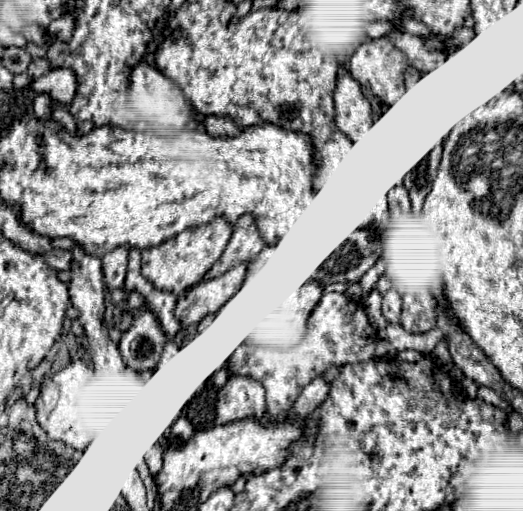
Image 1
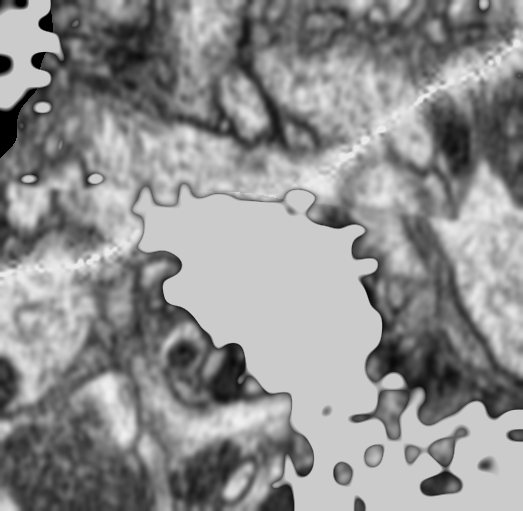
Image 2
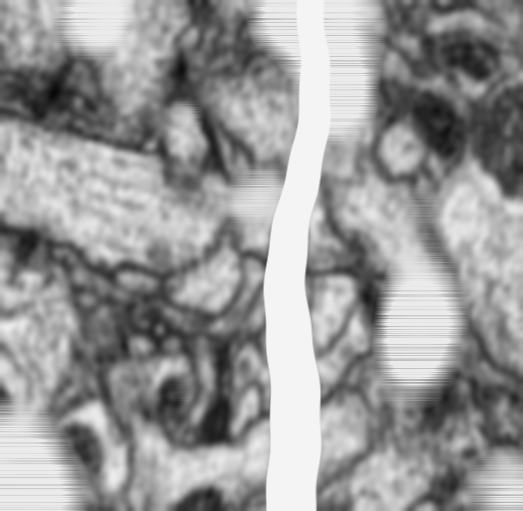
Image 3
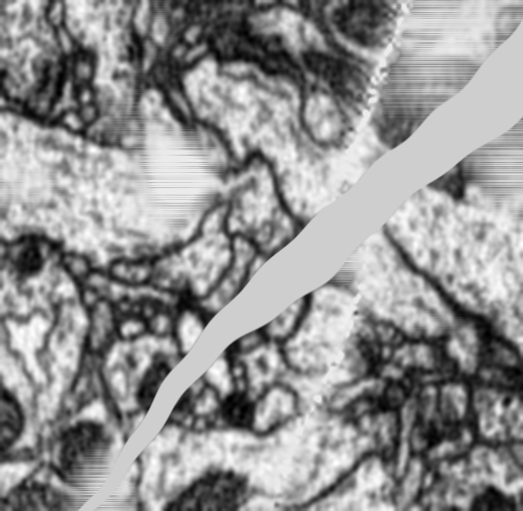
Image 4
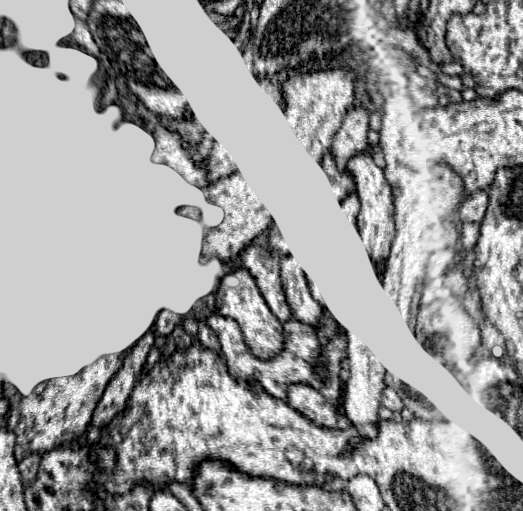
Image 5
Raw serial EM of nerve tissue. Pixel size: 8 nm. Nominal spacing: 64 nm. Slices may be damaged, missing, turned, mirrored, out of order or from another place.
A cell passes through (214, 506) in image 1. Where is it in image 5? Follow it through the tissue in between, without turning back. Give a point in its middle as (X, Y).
(369, 502)

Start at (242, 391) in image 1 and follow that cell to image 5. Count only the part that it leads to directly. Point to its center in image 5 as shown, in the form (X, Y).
(308, 401)

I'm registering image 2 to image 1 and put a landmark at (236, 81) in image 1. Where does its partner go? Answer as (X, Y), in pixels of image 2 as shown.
(322, 93)

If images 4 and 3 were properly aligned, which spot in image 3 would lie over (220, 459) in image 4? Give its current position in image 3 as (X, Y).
(203, 477)

